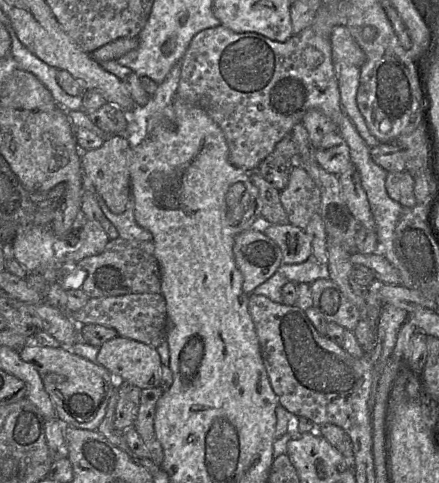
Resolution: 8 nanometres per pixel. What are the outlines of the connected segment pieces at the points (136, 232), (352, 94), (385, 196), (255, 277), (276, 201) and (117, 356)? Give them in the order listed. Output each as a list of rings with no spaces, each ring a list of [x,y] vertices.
[[[131,193],[126,210],[121,214],[113,213],[101,197],[98,197],[98,203],[105,216],[116,227],[120,238],[153,242],[152,234],[139,226],[135,220],[135,202]]]
[[[346,63],[335,64],[338,77],[340,105],[354,124],[357,132],[371,149],[380,142],[369,131],[366,121],[357,104],[357,92],[360,80],[360,67]]]
[[[368,159],[367,165],[362,165],[361,167],[356,166],[356,168],[359,171],[362,187],[366,192],[370,210],[376,222],[377,248],[374,253],[380,253],[385,256],[399,271],[400,261],[395,253],[393,239],[394,231],[401,215],[402,206],[394,201],[386,190],[385,182],[388,171],[374,163],[372,159]]]
[[[255,229],[245,230],[235,237],[233,253],[235,263],[243,276],[242,289],[246,294],[251,294],[255,288],[274,275],[282,264],[279,246],[264,232]]]
[[[250,172],[250,179],[259,191],[259,199],[261,202],[260,216],[271,224],[289,223],[280,200],[280,191],[258,174],[258,172]]]
[[[117,336],[99,347],[97,363],[141,390],[160,386],[160,355],[144,343]]]

